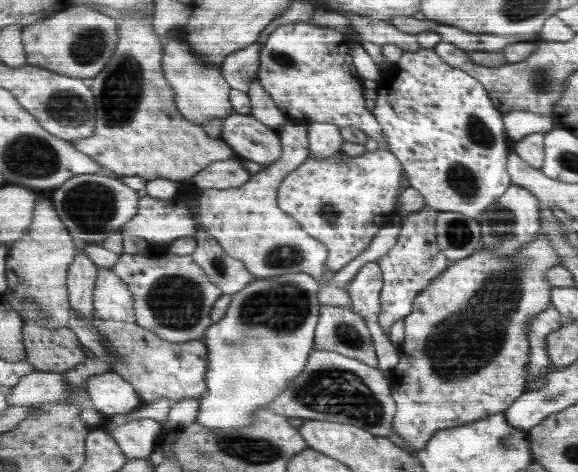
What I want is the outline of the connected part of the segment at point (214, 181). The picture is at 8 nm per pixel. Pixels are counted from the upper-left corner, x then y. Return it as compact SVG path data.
M235 156L220 162L213 162L200 174L193 175L189 180L183 181L181 187L195 185L201 189L229 189L244 185L252 174L241 164L239 157Z

